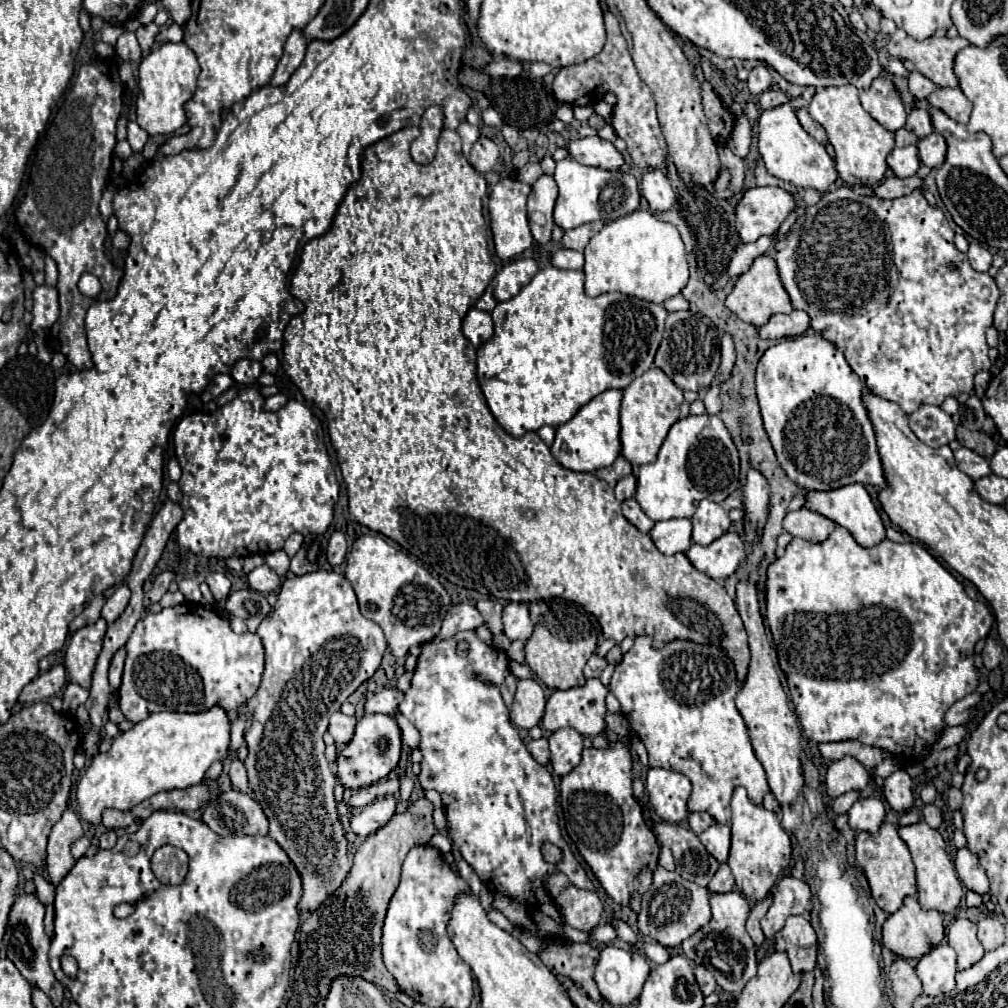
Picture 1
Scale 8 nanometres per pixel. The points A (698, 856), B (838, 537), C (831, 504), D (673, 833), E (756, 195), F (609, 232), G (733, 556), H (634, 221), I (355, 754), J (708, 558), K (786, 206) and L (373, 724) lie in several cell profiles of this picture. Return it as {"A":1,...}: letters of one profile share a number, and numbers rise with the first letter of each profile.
{"A":1,"B":2,"C":3,"D":1,"E":4,"F":5,"G":6,"H":5,"I":7,"J":6,"K":4,"L":7}

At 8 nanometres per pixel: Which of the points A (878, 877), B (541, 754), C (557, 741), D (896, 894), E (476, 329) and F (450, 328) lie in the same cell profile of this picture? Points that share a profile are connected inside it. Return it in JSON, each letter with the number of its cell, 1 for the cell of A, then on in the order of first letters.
{"A":1,"B":2,"C":3,"D":1,"E":4,"F":5}

